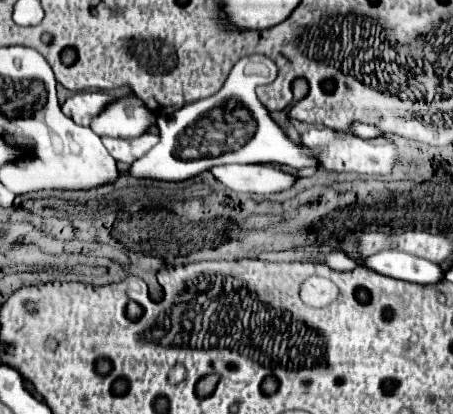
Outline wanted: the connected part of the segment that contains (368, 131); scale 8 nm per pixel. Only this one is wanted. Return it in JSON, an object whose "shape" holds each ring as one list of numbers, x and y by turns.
{"shape":[[353,122,349,126,349,130,345,130,343,134,349,134,349,136,357,136,357,138,365,138,365,140,371,140,371,138,379,138,379,136,385,136,385,132,373,124,363,124,363,122]]}

